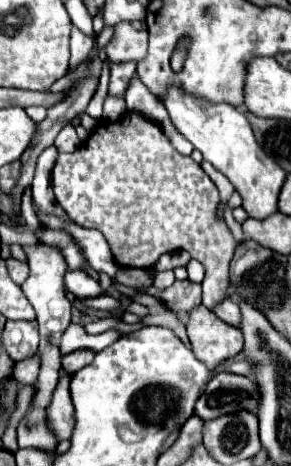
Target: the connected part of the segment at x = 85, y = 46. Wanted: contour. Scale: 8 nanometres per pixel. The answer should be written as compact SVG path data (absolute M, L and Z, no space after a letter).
M73 26L73 30L71 30L71 58L69 58L69 68L73 70L83 60L87 60L87 56L93 50L93 46L95 46L95 38L85 36L79 28Z

